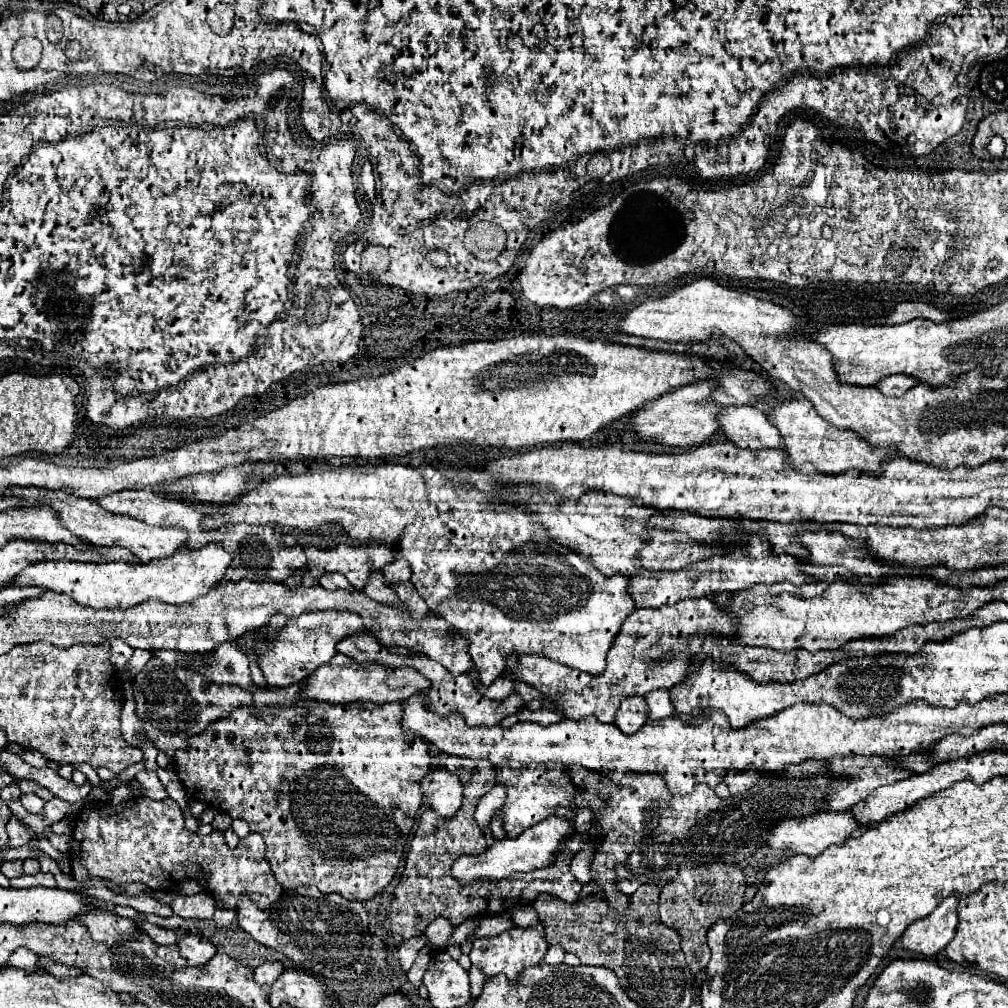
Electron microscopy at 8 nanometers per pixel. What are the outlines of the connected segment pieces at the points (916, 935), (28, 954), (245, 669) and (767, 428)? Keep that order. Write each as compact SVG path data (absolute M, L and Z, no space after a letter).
M949 896L927 918L913 922L901 936L901 944L915 954L935 956L951 942L955 928L957 896Z
M17 948L13 954L11 954L11 960L9 960L9 966L15 966L15 968L21 968L21 970L27 970L27 972L43 972L37 964L37 954L31 952L29 948Z
M233 642L217 646L213 650L213 658L211 666L205 666L203 670L211 682L249 682L249 660Z
M723 406L719 428L739 448L763 450L783 446L779 430L755 406Z

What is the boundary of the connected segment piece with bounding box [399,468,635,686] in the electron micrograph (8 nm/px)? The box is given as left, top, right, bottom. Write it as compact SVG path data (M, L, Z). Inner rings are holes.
M425 468L423 472L425 476L425 482L427 482L427 488L431 490L431 500L435 502L435 506L439 508L439 514L433 516L433 518L427 518L427 520L415 520L411 526L407 526L403 530L403 536L399 540L399 554L409 560L411 564L411 570L413 570L413 576L411 576L411 582L415 584L417 592L421 594L421 598L427 602L429 610L443 616L445 620L467 620L467 628L469 630L463 630L467 640L469 640L469 654L481 674L481 682L485 686L493 684L495 678L499 678L505 670L505 656L511 654L511 652L517 652L517 654L539 654L539 656L545 656L553 662L559 662L559 664L565 664L565 666L571 666L571 668L577 668L577 670L583 670L587 674L603 674L603 668L605 668L605 656L617 636L617 630L619 626L625 622L625 618L629 616L631 610L635 610L635 602L633 598L629 596L627 592L627 584L629 580L625 576L603 576L595 566L591 566L589 560L583 560L583 556L579 556L577 552L571 552L555 542L551 542L545 534L545 528L535 522L533 516L517 510L517 508L511 508L507 510L507 507L503 504L495 504L491 502L491 498L487 498L483 492L475 492L475 490L455 490L455 486L447 486L447 478L443 478L441 472L433 470L433 468Z

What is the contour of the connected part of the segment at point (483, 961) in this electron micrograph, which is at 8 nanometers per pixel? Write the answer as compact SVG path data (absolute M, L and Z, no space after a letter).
M535 924L531 928L519 928L513 926L505 932L501 932L499 936L493 938L477 938L473 940L473 950L471 950L471 962L473 966L477 966L485 976L497 976L497 974L505 974L511 982L517 980L517 976L521 974L523 968L529 966L537 966L541 962L541 958L545 956L549 944L545 940L545 932L541 924Z

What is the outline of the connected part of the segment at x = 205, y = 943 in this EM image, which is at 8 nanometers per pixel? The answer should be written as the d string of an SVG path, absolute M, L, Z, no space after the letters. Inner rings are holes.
M187 934L185 938L181 938L179 950L181 950L181 956L193 966L207 964L217 952L217 948L201 934Z

